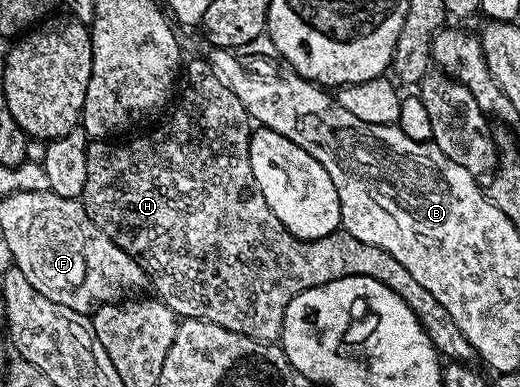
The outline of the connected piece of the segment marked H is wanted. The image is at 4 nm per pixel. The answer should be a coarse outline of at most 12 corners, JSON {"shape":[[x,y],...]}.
{"shape":[[203,57],[168,122],[92,140],[84,210],[181,319],[275,343],[370,276],[437,354],[476,350],[390,252],[305,242]]}

